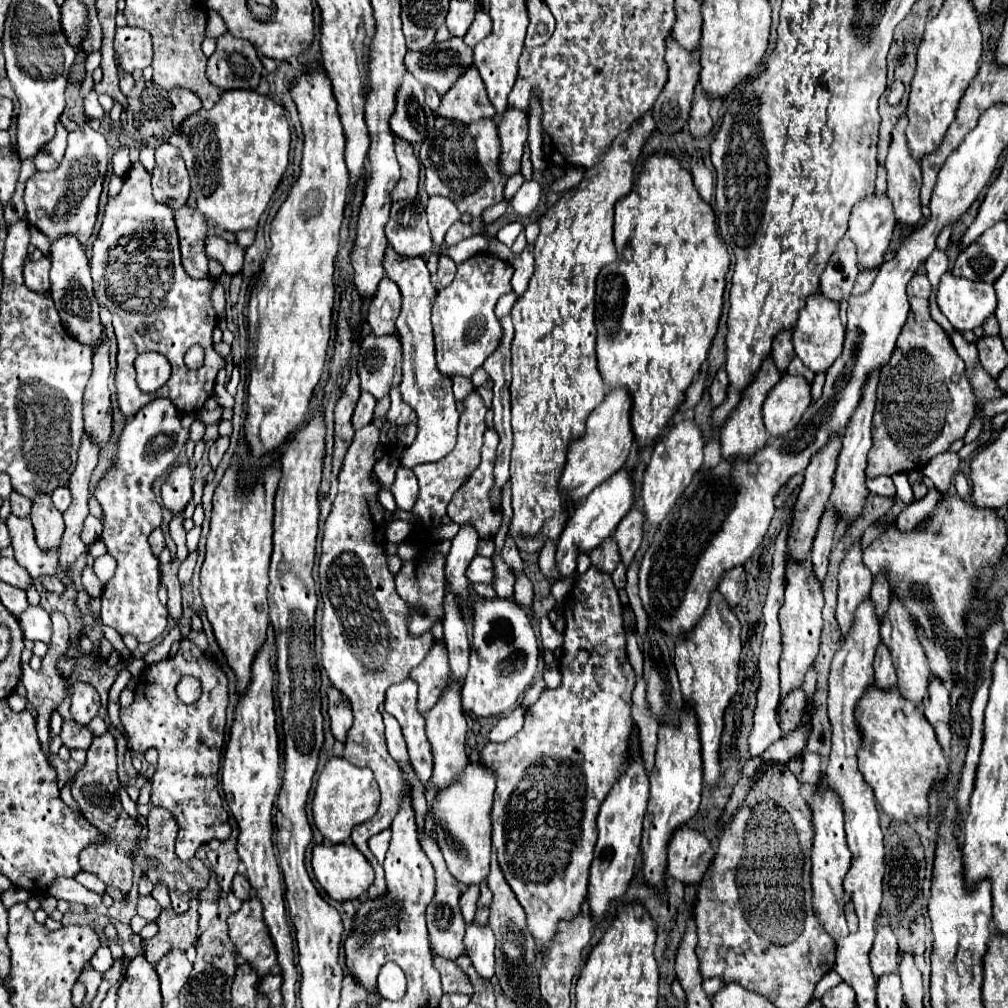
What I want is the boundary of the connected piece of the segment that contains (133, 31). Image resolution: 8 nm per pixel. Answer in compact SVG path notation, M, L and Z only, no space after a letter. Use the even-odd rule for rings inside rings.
M118 27L114 47L120 57L120 67L128 73L144 69L152 63L152 37L144 29Z

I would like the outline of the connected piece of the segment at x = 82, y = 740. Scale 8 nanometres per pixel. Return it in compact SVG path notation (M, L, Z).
M74 719L64 721L62 725L62 743L70 749L87 750L90 741L92 741L92 733L88 731L88 727L82 727L80 723L76 723Z

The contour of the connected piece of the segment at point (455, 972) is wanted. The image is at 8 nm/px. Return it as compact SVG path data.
M432 951L432 955L434 955L434 967L440 971L440 977L442 977L442 991L472 995L472 983L468 975L454 961L448 961L436 955L436 951Z

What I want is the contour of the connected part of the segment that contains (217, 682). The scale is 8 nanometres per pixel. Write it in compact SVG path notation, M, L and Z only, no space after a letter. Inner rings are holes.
M190 639L180 641L174 657L148 665L138 677L134 703L120 709L120 719L128 731L128 743L134 753L158 747L158 769L152 777L152 803L166 807L176 817L180 831L176 839L176 855L182 861L194 857L196 849L212 839L226 841L232 833L228 813L218 793L218 767L224 745L224 725L228 707L228 677L222 667L202 653ZM192 675L202 683L202 695L196 703L186 705L176 695L180 677Z

